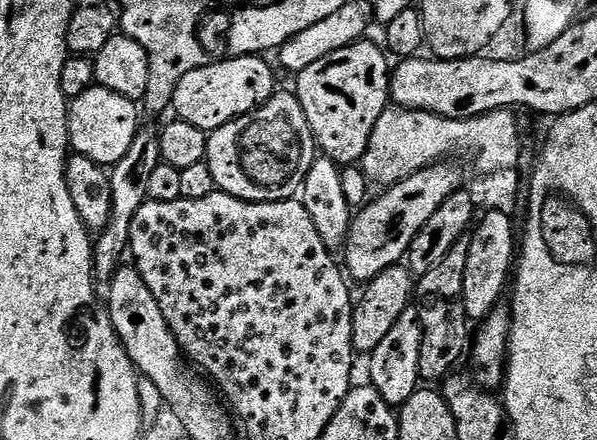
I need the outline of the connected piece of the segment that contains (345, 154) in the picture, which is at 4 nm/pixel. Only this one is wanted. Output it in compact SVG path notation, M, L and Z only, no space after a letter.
M369 41L353 42L347 48L339 48L339 52L323 56L323 60L311 64L311 68L303 68L303 72L295 78L295 93L299 104L303 104L303 112L307 112L307 124L311 124L311 132L315 136L320 153L342 168L360 163L367 152L367 144L371 140L371 132L375 132L379 116L383 116L391 102L390 59L380 45L377 47Z

